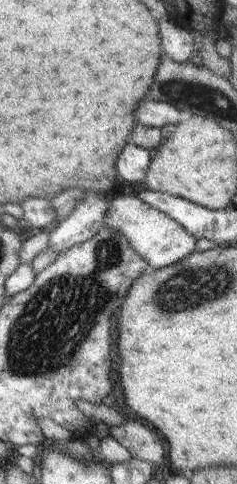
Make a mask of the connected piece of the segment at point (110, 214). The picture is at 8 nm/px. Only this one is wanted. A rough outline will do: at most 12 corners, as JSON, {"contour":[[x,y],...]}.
{"contour":[[131,195],[109,197],[103,227],[151,269],[196,251],[180,223]]}

